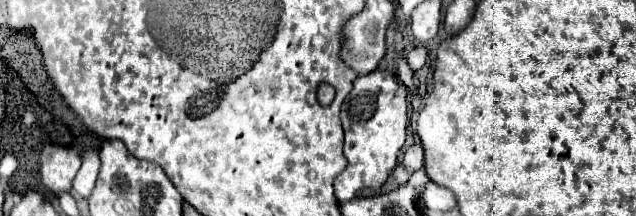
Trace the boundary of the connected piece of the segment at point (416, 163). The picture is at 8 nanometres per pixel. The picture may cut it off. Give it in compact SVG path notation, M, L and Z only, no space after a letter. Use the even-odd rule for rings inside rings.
M415 140L403 154L403 164L409 172L415 172L423 166L423 148L421 148L421 142Z

